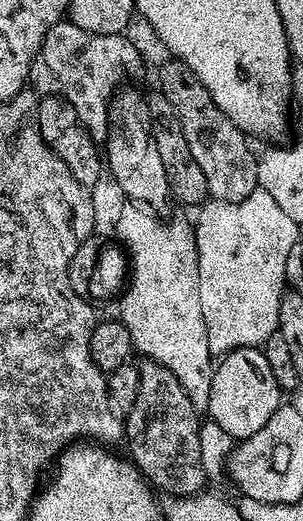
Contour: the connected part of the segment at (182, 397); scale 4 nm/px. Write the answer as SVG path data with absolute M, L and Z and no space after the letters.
M148 358L142 362L137 367L137 401L129 404L131 412L125 415L126 454L152 488L160 487L167 491L163 493L175 497L200 494L204 490L203 483L205 484L198 439L200 416L190 403L187 392L169 369Z

